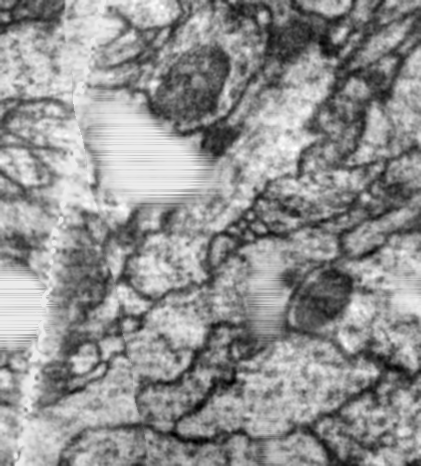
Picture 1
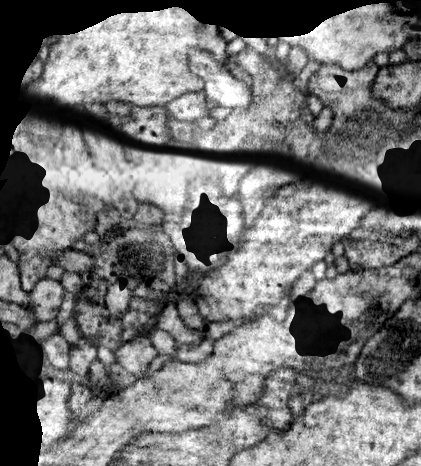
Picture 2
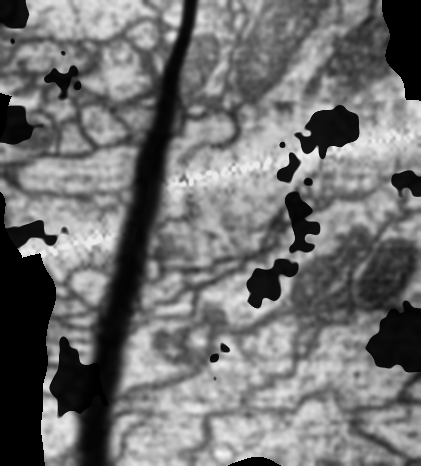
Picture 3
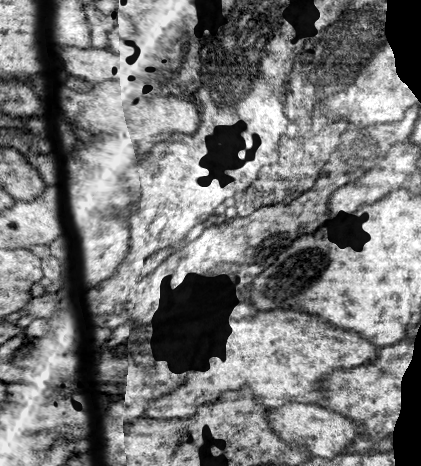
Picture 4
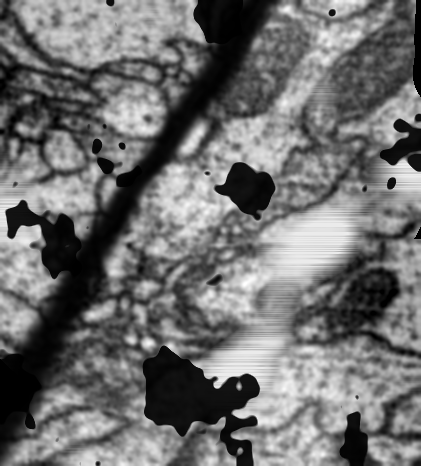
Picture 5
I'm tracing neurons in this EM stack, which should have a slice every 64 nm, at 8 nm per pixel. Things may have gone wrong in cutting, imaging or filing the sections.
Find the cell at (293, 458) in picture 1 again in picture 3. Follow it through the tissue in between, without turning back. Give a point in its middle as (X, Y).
(413, 429)

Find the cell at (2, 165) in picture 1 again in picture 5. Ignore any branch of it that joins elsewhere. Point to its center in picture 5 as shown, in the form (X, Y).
(62, 154)

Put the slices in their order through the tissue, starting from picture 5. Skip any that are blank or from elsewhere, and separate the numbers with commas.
5, 4, 3, 2, 1

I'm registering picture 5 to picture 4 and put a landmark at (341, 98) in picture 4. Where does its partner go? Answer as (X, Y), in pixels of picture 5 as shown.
(358, 120)

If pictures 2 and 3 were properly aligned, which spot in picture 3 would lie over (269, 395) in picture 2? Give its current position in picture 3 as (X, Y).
(268, 337)

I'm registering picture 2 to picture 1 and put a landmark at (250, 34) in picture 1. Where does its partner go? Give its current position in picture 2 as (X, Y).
(311, 133)

